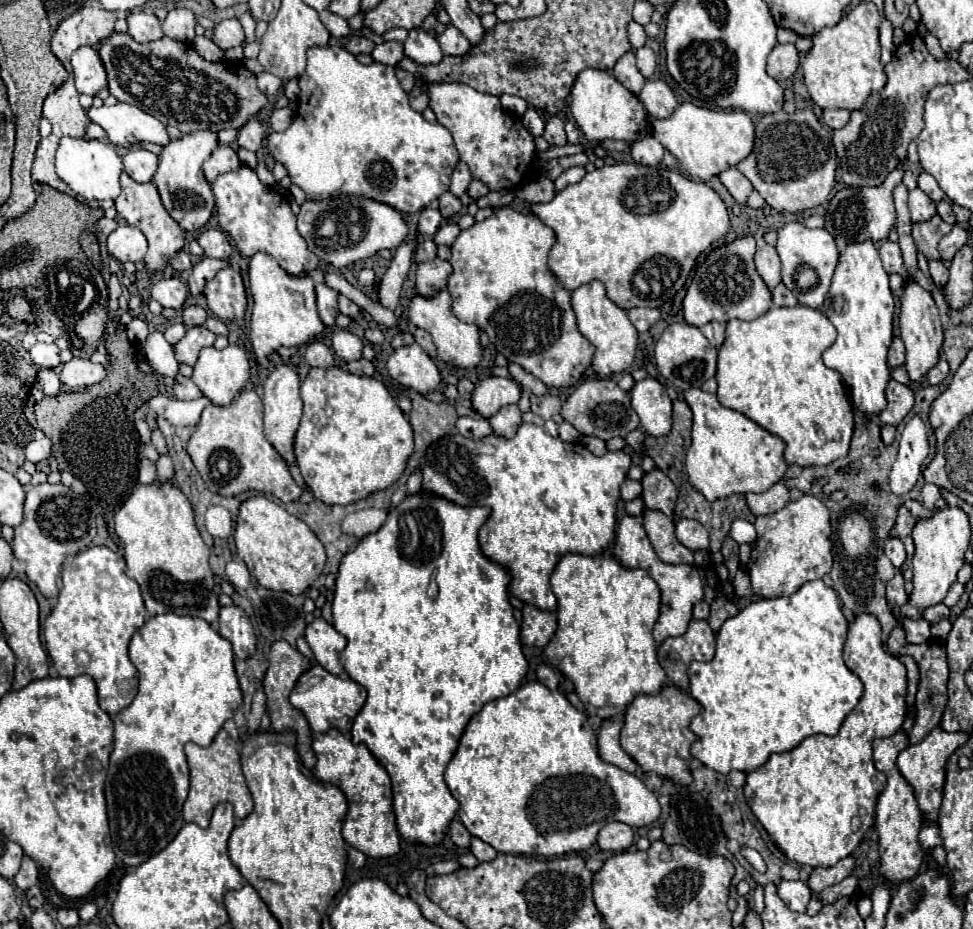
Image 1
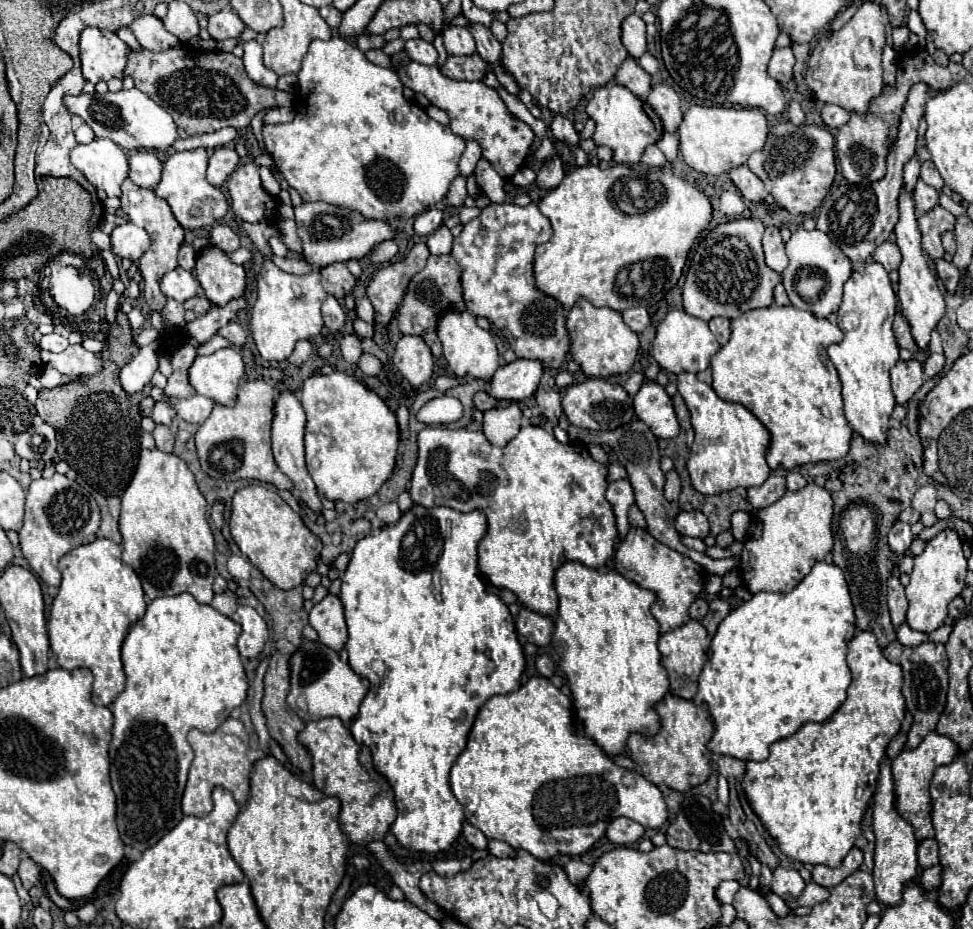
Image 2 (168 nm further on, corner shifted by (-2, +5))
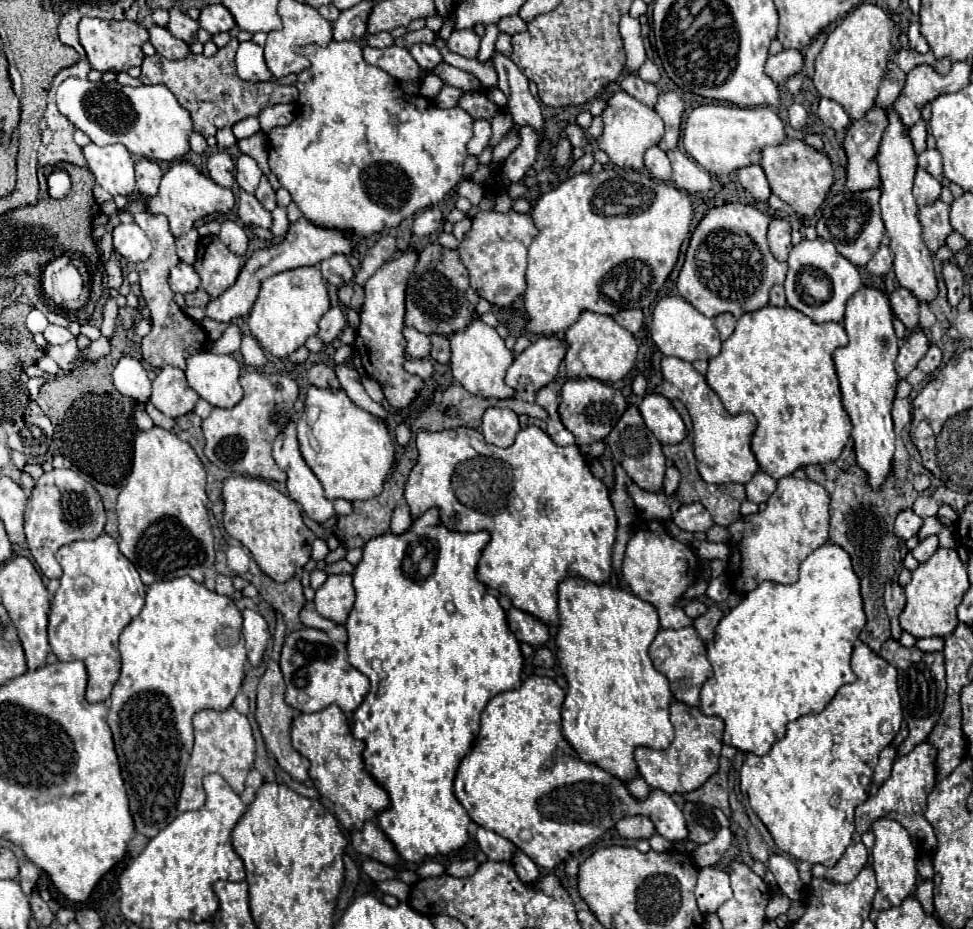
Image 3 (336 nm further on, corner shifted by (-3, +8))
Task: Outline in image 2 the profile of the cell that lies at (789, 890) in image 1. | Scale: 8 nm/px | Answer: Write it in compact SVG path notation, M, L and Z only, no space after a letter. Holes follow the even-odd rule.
M777 868L773 872L773 884L771 884L771 892L775 892L779 898L783 898L785 902L789 900L797 900L801 896L801 892L805 890L805 882L799 876L797 870L787 870L787 868Z

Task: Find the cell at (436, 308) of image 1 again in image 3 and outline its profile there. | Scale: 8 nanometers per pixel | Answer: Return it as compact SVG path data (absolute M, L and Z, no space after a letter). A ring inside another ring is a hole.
M474 319L464 331L450 335L450 347L452 375L466 391L484 399L510 399L516 395L516 391L504 383L504 375L514 363L514 355L506 349L504 339L496 333L494 327L488 327L480 319Z

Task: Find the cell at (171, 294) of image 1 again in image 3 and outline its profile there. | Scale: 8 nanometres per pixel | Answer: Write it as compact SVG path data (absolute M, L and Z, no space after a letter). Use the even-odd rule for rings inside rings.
M182 261L170 271L170 279L168 281L170 281L172 291L174 293L182 293L182 295L192 293L192 291L196 291L200 287L200 277L194 271L194 267L188 265L188 263L182 263Z

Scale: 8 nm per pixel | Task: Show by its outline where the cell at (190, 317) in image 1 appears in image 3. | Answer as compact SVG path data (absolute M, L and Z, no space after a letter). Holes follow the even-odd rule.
M196 289L194 293L186 295L186 305L188 307L206 307L210 301L210 295L204 289Z

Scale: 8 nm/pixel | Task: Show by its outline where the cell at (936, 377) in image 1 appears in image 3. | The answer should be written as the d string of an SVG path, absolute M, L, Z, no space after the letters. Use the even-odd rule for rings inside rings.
M930 345L930 349L926 351L926 355L920 359L918 369L924 373L932 373L938 369L938 365L942 363L942 351L936 345Z

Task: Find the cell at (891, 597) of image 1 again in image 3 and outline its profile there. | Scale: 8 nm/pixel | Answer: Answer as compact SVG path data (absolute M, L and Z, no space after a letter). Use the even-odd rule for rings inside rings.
M890 583L884 591L884 605L886 605L886 613L890 617L890 625L892 625L892 639L900 639L902 629L898 623L898 617L906 605L906 597L904 597L904 589L898 583Z

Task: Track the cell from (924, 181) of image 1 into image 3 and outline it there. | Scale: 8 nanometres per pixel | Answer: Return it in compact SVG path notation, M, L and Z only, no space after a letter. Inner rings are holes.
M926 149L918 155L918 167L926 169L928 173L932 173L936 179L942 181L942 157L938 153L938 149Z

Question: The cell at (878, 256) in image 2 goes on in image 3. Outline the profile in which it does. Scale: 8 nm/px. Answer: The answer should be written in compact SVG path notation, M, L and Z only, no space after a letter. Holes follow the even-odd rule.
M880 245L878 251L874 253L874 257L868 261L866 269L872 273L872 275L886 275L890 269L892 269L892 261L894 261L894 255L890 251L890 247L886 245Z

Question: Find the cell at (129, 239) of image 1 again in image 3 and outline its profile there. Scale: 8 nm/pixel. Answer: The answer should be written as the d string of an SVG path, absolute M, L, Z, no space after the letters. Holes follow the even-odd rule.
M120 223L114 229L114 249L130 263L136 265L146 261L152 253L150 239L136 223Z

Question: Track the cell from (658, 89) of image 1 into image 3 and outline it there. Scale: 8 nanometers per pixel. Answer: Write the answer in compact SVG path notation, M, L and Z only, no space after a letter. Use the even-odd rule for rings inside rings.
M664 91L664 93L660 93L654 109L666 123L666 135L662 137L658 147L662 151L672 151L678 147L680 123L682 123L682 115L684 115L684 101L674 91Z

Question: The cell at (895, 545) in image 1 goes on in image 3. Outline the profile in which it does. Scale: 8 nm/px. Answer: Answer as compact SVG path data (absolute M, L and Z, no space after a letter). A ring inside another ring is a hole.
M906 509L906 511L898 513L896 523L894 523L894 533L898 539L908 541L910 537L914 537L918 533L920 527L922 527L922 519L912 509Z

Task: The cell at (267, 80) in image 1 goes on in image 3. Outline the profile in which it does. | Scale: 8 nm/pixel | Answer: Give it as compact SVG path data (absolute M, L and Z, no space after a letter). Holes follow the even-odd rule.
M252 41L240 43L236 51L236 67L238 67L238 77L244 81L256 83L272 79L272 73L264 63L264 49L260 45L254 45Z

